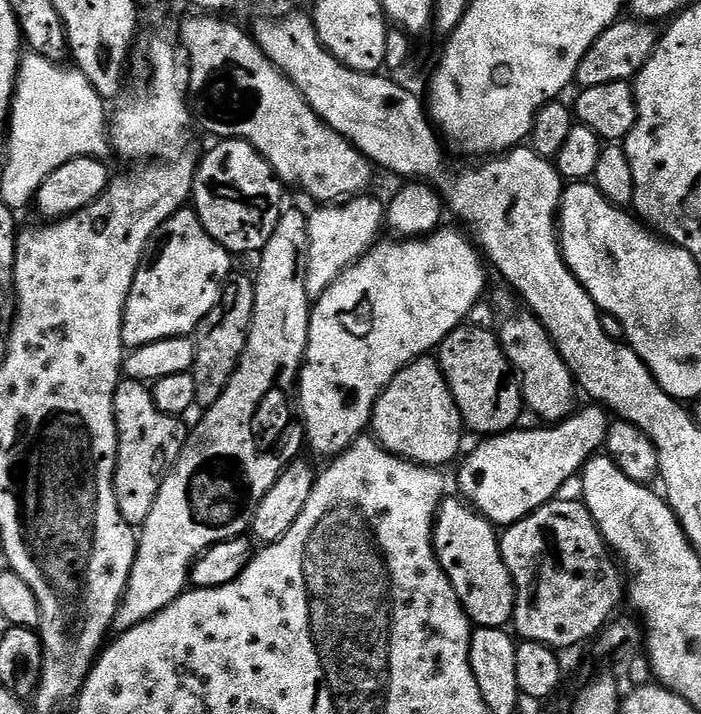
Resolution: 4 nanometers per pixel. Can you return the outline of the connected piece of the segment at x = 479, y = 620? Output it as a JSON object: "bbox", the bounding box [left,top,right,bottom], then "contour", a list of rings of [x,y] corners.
{"bbox":[432,498,516,629],"contour":[[[445,498],[432,525],[432,544],[442,570],[450,578],[464,613],[478,628],[507,629],[516,615],[516,586],[500,553],[494,525],[463,498]]]}

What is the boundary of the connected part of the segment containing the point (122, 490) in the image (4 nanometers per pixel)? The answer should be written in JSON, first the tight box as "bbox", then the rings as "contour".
{"bbox":[114,379,190,526],"contour":[[[121,379],[120,385],[116,387],[114,394],[114,418],[116,419],[116,473],[114,474],[114,494],[118,502],[118,510],[122,510],[122,518],[126,518],[126,522],[133,526],[142,526],[146,522],[146,518],[150,518],[150,510],[154,510],[154,500],[158,498],[158,492],[162,486],[162,482],[168,476],[169,470],[174,466],[174,462],[178,458],[178,454],[182,454],[185,442],[188,441],[190,431],[189,425],[184,425],[185,422],[179,416],[171,416],[162,410],[158,410],[158,406],[152,397],[152,389],[143,380]]]}

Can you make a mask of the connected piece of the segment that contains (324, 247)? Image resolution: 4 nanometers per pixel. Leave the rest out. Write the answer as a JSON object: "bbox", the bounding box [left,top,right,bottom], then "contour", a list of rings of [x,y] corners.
{"bbox":[306,194,386,298],"contour":[[[361,194],[345,199],[343,202],[332,202],[327,206],[320,206],[316,213],[308,216],[308,233],[310,234],[310,254],[308,255],[308,269],[306,270],[306,290],[309,297],[319,298],[331,284],[341,276],[347,268],[358,263],[369,248],[381,239],[380,227],[386,224],[386,204],[382,199],[375,200],[372,194]]]}

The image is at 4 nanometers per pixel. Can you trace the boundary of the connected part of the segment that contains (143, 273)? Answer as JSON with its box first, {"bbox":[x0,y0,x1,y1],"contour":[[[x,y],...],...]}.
{"bbox":[122,206,233,350],"contour":[[[188,206],[175,212],[153,234],[151,247],[154,251],[136,271],[126,302],[122,338],[128,350],[175,336],[191,337],[202,318],[220,301],[220,294],[233,271],[233,257],[206,234],[206,226],[202,226],[196,211]]]}

